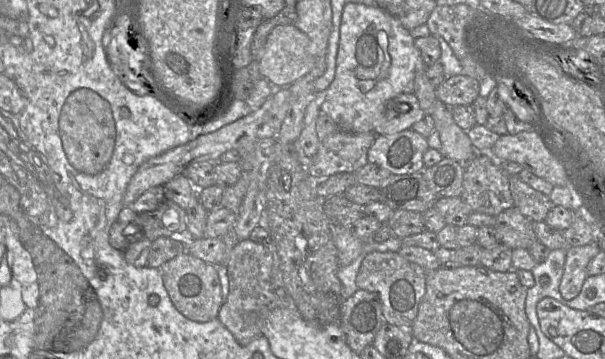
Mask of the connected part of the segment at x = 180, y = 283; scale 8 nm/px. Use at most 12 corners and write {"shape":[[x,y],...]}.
{"shape":[[184,252],[159,268],[176,309],[218,317],[217,267]]}

